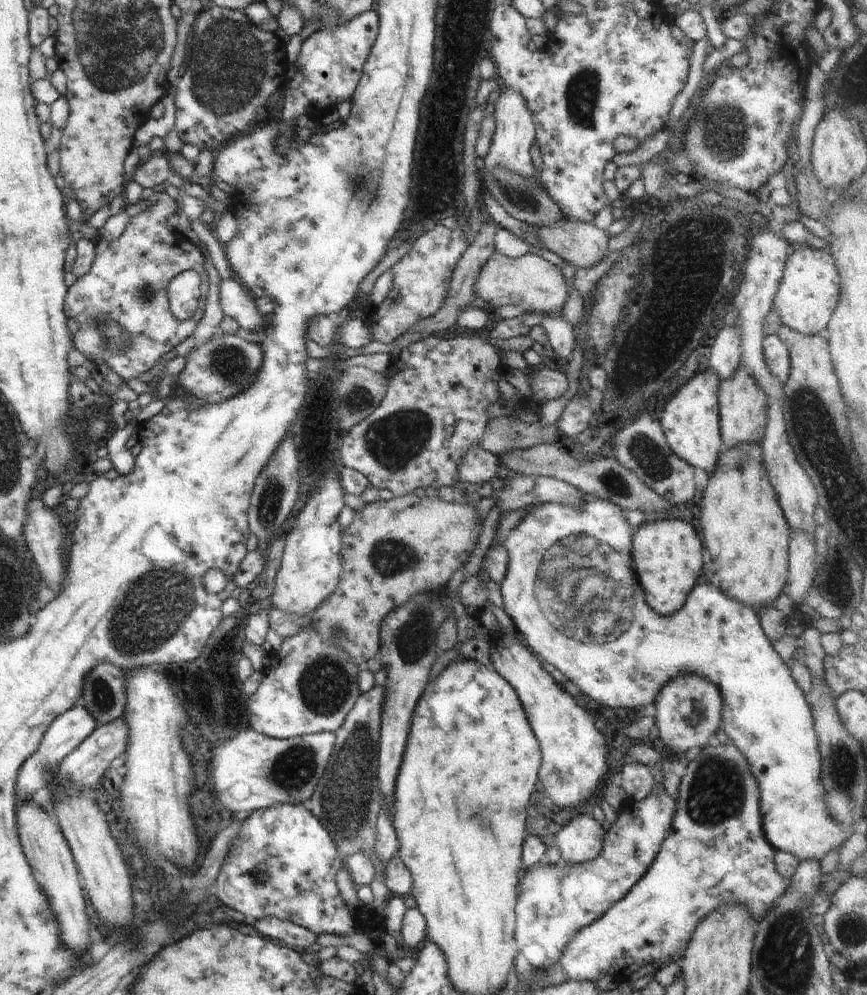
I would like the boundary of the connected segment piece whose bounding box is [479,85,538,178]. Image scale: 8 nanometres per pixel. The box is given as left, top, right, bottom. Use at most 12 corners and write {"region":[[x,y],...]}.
{"region":[[500,85],[490,152],[479,165],[537,178],[525,98]]}

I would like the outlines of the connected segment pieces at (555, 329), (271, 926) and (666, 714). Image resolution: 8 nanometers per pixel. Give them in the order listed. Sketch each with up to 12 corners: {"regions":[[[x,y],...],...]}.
{"regions":[[[547,316],[541,322],[555,355],[571,360],[573,325]],[[276,917],[250,922],[262,936],[303,951],[317,935]],[[703,676],[663,684],[651,711],[681,756],[721,726],[722,695]]]}

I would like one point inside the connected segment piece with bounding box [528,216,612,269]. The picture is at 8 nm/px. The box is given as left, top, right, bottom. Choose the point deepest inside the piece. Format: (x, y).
(583, 244)

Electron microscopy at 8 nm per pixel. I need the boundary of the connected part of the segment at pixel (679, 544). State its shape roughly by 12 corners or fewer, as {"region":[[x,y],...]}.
{"region":[[648,517],[633,568],[658,614],[679,611],[702,576],[702,544],[683,519]]}

